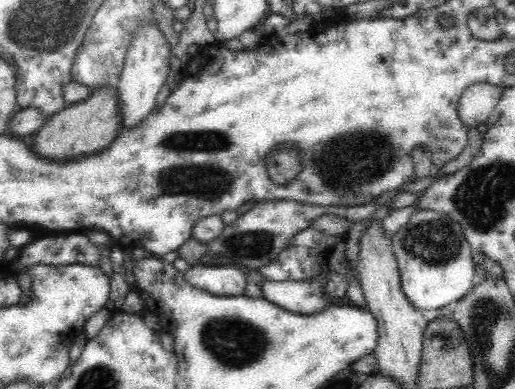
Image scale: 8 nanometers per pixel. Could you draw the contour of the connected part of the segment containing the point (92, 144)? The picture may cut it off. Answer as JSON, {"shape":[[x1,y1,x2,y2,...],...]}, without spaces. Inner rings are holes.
{"shape":[[116,84,92,88,89,95,80,102,68,104,64,110,50,115,44,126,36,131,34,149,40,155,48,155,52,159,71,159,80,155,88,155,108,147,119,134,122,125,122,107]]}

